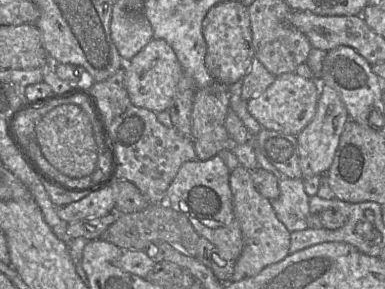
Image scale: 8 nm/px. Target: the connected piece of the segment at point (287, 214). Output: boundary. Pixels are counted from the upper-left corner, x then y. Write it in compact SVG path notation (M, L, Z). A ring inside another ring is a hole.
M279 178L279 196L270 200L277 218L289 232L310 227L309 198L302 178Z

